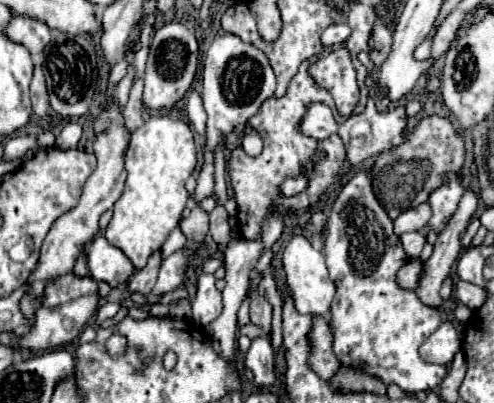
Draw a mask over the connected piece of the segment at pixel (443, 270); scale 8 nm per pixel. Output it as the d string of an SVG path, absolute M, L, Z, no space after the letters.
M466 188L460 202L458 202L458 210L452 214L446 228L438 234L438 240L434 244L434 254L424 264L422 280L416 290L418 298L422 298L422 302L426 302L426 306L442 308L442 298L438 294L440 284L450 274L454 262L458 260L460 234L468 228L474 212L476 212L476 200L478 198L472 192L472 188Z

